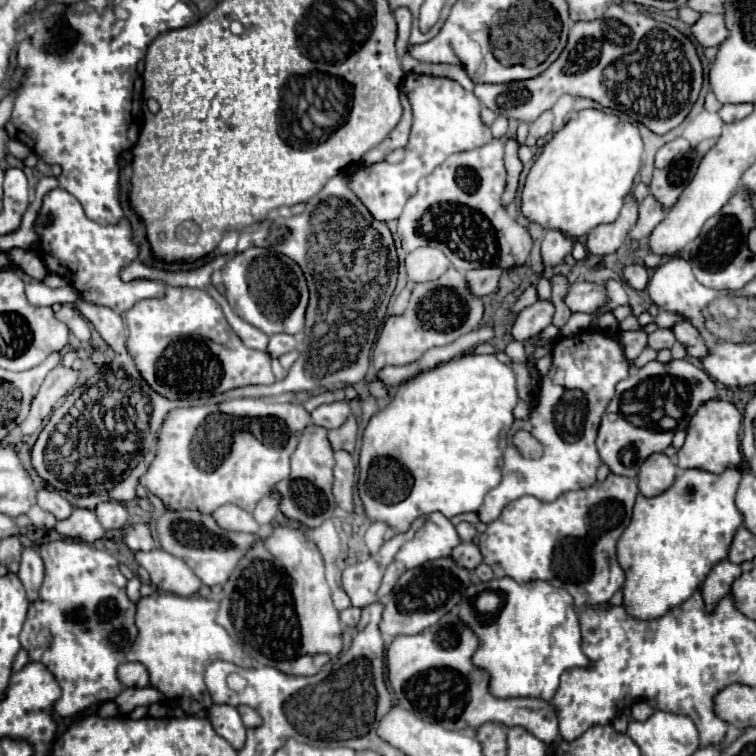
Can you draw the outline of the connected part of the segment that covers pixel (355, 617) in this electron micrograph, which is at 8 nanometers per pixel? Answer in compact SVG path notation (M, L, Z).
M346 608L340 612L340 620L346 624L346 626L354 626L358 620L360 620L360 608Z

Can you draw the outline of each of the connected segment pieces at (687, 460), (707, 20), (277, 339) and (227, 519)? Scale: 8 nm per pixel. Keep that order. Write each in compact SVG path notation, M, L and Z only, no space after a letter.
M712 398L706 404L698 408L698 412L692 416L696 422L692 422L686 430L686 442L678 450L678 462L676 466L680 470L702 470L710 474L722 474L726 468L742 468L744 458L740 452L740 432L742 432L742 412L726 400Z
M702 14L692 26L690 32L694 40L700 46L718 46L726 36L728 30L724 28L724 16L722 14Z
M274 334L270 338L270 344L268 344L268 354L272 358L278 358L290 350L296 348L296 336L292 334Z
M224 504L212 514L224 530L234 530L234 532L248 532L248 534L258 534L260 524L248 514L246 510L240 510L236 504Z

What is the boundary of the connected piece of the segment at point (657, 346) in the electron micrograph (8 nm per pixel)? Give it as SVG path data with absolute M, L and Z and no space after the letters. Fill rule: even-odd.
M656 330L648 336L648 348L652 348L654 352L668 350L672 344L674 344L674 338L670 330Z

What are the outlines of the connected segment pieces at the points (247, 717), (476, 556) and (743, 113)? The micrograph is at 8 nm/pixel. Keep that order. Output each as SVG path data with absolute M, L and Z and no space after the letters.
M242 706L242 722L244 722L246 728L254 728L254 726L258 726L262 720L260 720L260 716L258 716L256 710L252 710L250 706Z
M474 542L454 546L450 558L452 558L458 566L462 566L462 568L466 568L466 570L474 570L474 568L482 562L482 554L480 554L480 550L478 550L478 546L476 546Z
M724 104L718 114L724 122L734 122L746 118L750 112L752 112L752 104Z

